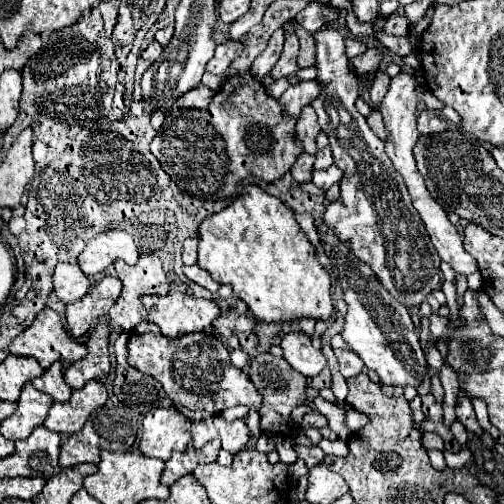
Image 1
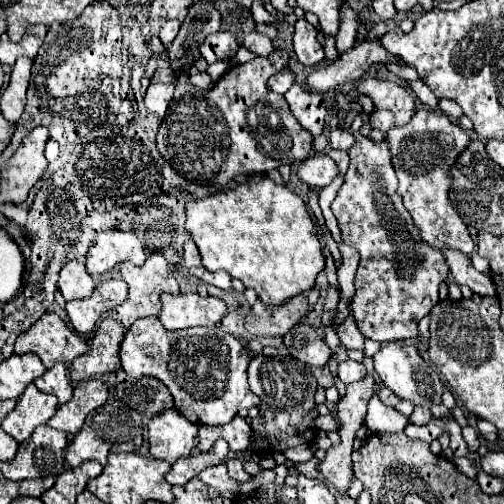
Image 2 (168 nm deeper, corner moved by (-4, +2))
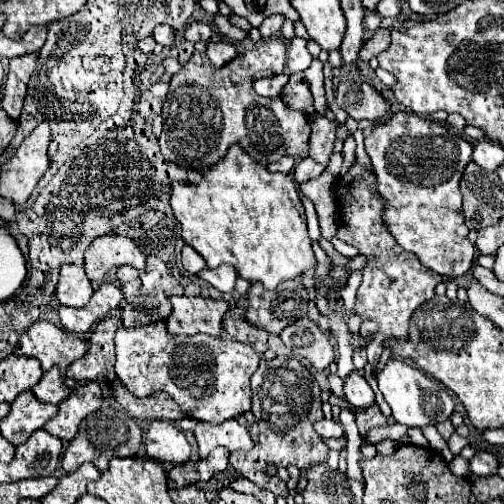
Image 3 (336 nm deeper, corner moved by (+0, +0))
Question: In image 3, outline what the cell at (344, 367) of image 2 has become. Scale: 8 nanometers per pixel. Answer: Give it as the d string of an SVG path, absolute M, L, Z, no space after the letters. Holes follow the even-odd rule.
M351 372L343 380L343 392L345 392L347 402L353 404L355 408L365 408L365 406L371 406L375 402L375 394L373 394L371 386L357 372Z

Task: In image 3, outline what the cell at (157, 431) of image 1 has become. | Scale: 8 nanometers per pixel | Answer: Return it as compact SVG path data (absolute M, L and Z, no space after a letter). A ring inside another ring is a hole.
M153 420L145 434L147 456L157 462L183 464L191 456L185 432L177 430L169 420Z

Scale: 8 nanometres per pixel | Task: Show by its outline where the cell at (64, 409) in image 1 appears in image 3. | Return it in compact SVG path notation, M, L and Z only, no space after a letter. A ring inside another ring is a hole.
M85 382L83 386L71 390L63 404L59 404L59 414L53 420L49 420L43 428L61 440L73 440L79 422L87 414L99 410L101 402L103 402L101 386L97 382Z

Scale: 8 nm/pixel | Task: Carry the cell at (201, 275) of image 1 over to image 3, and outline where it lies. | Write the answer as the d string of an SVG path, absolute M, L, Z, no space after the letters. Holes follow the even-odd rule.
M223 264L223 266L219 266L219 268L213 268L213 270L205 268L205 270L201 270L197 276L199 276L201 280L205 280L207 284L211 284L213 288L221 290L221 292L231 292L233 286L235 286L235 280L237 280L235 270L233 270L231 266L227 266L227 264Z

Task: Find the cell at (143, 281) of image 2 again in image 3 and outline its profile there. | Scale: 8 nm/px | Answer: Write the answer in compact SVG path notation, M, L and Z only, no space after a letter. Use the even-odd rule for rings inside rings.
M157 256L147 257L144 270L121 266L117 270L117 278L119 278L121 290L123 290L123 304L121 304L123 326L143 326L143 324L151 324L157 320L165 320L171 312L169 296L183 294L183 286L173 278L173 274L165 266L165 262Z

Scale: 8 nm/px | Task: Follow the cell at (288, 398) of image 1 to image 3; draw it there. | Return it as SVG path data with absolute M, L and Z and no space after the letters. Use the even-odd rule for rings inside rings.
M277 360L259 362L259 368L251 374L253 390L253 414L255 424L251 426L251 438L255 446L249 452L231 454L231 466L239 476L253 480L257 486L271 490L275 496L287 496L287 486L277 476L265 476L263 470L269 464L287 468L289 464L299 470L307 470L313 464L327 460L327 446L321 436L315 432L313 422L323 418L321 412L321 390L317 380L307 368L297 366L297 370L281 366Z

